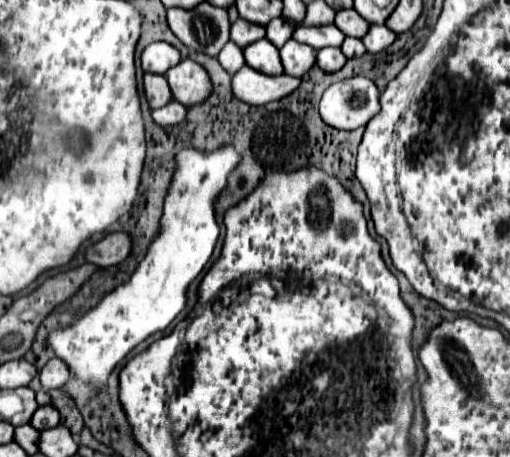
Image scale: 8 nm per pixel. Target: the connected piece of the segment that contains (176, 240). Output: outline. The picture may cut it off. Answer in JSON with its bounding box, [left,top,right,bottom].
[48,147,240,387]

